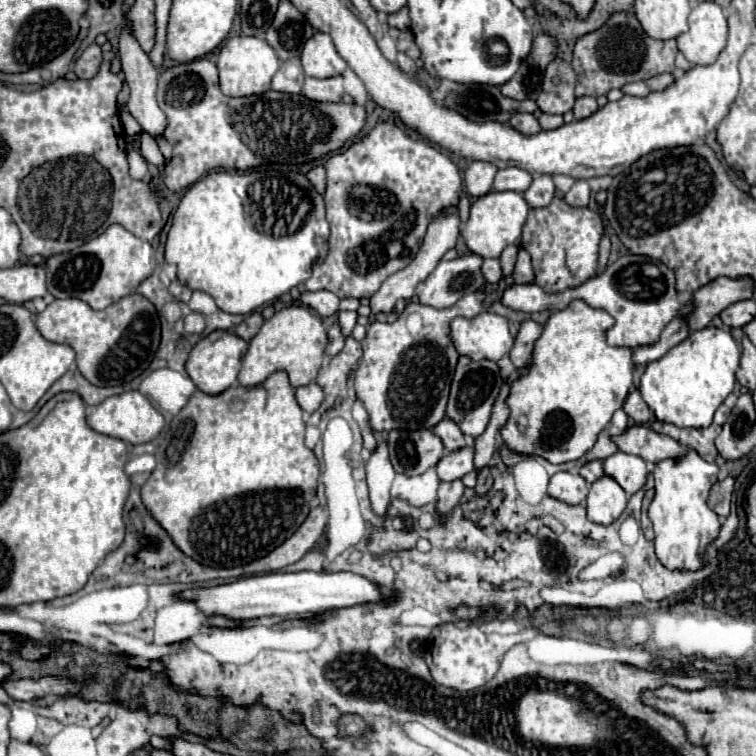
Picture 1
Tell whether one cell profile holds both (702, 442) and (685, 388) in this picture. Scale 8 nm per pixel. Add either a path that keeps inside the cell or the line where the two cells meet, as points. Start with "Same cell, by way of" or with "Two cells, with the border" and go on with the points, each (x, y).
Two cells, with the border (653, 420), (674, 424), (679, 428), (708, 428), (713, 423), (715, 412), (719, 409), (719, 406), (727, 402)

